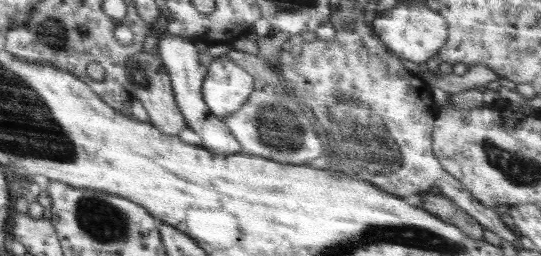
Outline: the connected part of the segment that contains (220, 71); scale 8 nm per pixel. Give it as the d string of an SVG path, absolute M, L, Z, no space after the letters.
M224 55L210 64L202 94L212 114L223 119L240 109L253 89L253 76Z

